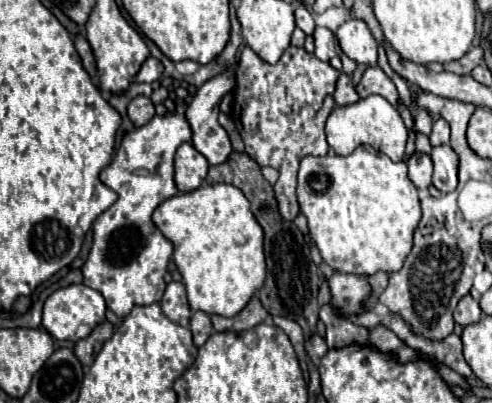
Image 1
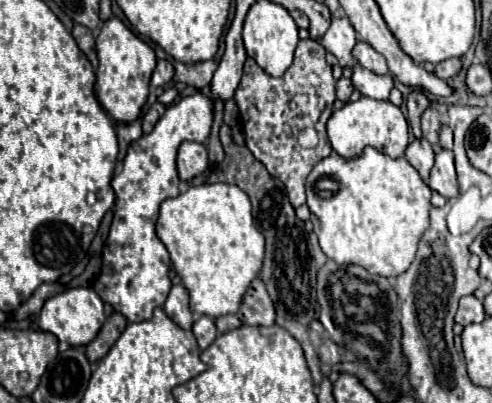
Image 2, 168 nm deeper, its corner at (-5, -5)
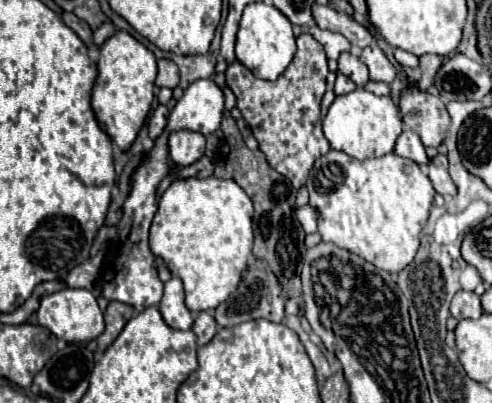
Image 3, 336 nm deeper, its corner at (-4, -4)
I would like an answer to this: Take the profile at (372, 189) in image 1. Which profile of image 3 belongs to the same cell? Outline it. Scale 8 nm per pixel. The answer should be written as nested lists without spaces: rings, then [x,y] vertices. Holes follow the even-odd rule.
[[[335,149],[315,161],[307,191],[309,205],[317,211],[321,241],[335,243],[389,273],[399,273],[413,261],[435,195],[429,177],[411,159],[387,153],[359,161]]]

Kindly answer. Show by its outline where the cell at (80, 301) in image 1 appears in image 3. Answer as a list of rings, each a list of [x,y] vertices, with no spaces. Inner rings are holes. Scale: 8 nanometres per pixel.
[[[61,289],[57,293],[43,297],[41,307],[37,311],[37,319],[39,319],[39,325],[43,325],[51,333],[55,333],[57,339],[63,339],[69,343],[91,341],[91,339],[99,337],[105,329],[103,313],[97,305],[95,295],[89,289]]]

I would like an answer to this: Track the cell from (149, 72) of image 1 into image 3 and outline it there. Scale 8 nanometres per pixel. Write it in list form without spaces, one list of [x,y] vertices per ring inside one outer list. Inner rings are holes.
[[[159,59],[157,67],[159,67],[159,73],[157,73],[155,85],[157,87],[169,87],[169,89],[177,87],[177,83],[179,83],[179,69],[177,69],[177,65],[171,59]]]

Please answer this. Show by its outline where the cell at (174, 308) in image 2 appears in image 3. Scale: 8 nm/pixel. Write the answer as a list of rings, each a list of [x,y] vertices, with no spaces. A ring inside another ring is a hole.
[[[173,277],[165,283],[165,293],[159,303],[159,311],[165,319],[165,323],[173,329],[191,329],[193,317],[185,305],[185,291],[179,277]]]

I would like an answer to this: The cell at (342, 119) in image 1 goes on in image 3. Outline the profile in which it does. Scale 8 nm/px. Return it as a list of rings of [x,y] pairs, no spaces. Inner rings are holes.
[[[355,89],[347,95],[335,97],[323,119],[323,133],[331,143],[331,149],[343,151],[355,159],[381,157],[395,149],[395,141],[403,131],[403,121],[397,105],[391,97],[377,97],[371,91]]]

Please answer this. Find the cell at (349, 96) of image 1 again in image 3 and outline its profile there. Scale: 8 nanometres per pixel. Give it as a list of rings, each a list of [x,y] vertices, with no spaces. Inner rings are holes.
[[[337,73],[335,95],[345,95],[345,93],[351,93],[351,91],[355,91],[355,89],[357,89],[357,85],[355,85],[351,79],[347,79],[347,77],[343,77],[341,73]]]

